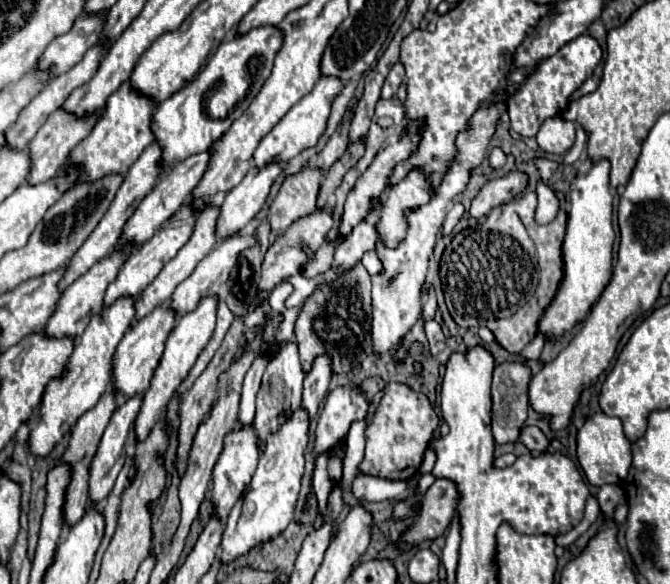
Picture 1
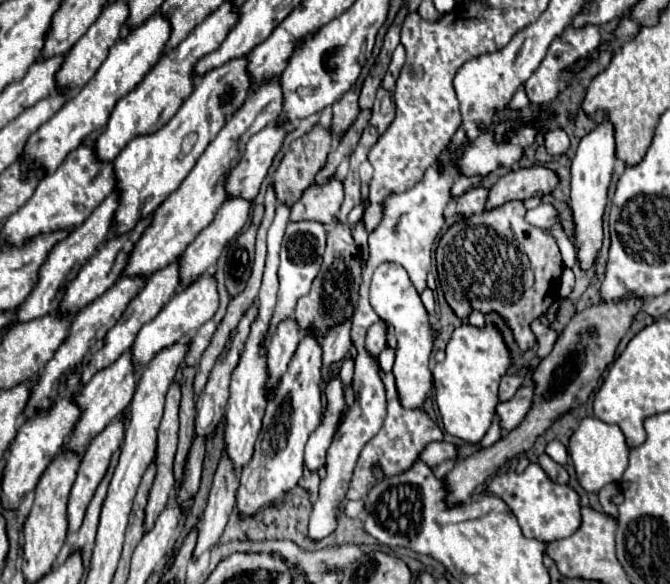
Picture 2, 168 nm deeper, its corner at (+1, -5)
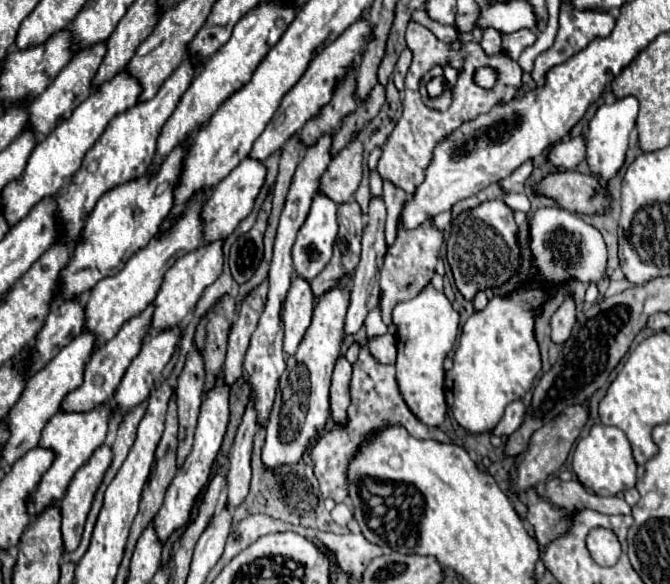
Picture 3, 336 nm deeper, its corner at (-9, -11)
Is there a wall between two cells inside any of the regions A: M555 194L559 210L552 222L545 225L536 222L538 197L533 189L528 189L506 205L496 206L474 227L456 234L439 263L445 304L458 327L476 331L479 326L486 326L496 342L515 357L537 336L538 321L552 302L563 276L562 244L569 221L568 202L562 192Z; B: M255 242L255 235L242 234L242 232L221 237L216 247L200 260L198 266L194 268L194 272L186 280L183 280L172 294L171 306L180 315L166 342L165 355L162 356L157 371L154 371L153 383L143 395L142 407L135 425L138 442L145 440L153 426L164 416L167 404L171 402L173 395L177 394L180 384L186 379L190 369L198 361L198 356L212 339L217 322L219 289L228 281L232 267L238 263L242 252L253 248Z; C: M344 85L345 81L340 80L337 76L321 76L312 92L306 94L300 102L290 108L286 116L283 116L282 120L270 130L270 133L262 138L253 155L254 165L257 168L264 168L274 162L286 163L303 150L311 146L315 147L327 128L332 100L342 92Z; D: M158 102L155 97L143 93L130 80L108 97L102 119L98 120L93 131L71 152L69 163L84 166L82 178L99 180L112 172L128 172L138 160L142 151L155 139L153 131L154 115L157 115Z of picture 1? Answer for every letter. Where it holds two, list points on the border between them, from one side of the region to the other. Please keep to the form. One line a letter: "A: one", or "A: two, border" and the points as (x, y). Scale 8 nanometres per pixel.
A: one
B: two, border (216, 296), (205, 295), (197, 302), (193, 309), (180, 314)
C: one
D: one

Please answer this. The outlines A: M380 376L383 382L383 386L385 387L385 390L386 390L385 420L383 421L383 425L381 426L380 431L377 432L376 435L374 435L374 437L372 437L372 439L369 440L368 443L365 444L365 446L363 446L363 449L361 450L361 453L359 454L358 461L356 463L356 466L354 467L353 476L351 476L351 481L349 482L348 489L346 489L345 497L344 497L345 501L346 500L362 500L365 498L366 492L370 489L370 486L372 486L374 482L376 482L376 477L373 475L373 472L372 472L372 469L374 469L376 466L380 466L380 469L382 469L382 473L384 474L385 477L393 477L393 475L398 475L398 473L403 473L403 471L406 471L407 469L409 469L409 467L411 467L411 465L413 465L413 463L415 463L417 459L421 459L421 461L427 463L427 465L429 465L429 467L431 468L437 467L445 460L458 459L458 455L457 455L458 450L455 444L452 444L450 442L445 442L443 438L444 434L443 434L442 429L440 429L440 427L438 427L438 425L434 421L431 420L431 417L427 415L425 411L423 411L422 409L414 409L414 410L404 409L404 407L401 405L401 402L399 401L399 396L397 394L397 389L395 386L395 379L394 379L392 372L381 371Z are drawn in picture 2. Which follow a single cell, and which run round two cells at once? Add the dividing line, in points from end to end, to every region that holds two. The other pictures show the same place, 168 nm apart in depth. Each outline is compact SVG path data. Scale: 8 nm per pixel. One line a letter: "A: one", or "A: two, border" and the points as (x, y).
A: two, border (444, 440), (432, 441), (418, 455), (419, 458)

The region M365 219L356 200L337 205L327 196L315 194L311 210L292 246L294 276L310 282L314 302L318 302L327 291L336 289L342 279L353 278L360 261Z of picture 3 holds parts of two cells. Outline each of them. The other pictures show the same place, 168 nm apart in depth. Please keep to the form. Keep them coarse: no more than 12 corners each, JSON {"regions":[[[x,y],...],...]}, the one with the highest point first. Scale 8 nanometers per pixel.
{"regions":[[[315,194],[293,242],[294,276],[311,282],[331,261],[337,208]],[[356,200],[338,205],[331,261],[310,282],[314,302],[353,278],[366,216]]]}

